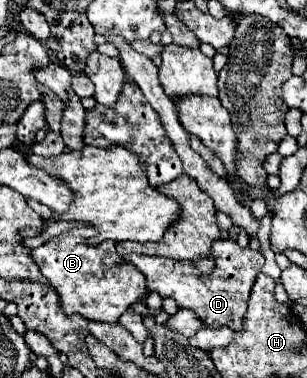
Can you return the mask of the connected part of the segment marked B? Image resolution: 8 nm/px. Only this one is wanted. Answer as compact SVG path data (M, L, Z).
M95 227L73 229L33 249L31 255L37 261L43 277L47 277L55 287L67 315L79 313L81 317L91 321L117 323L133 303L147 299L147 281L137 267L131 267L131 263L117 255L115 241L101 241L97 245L91 245L89 239L95 235Z

